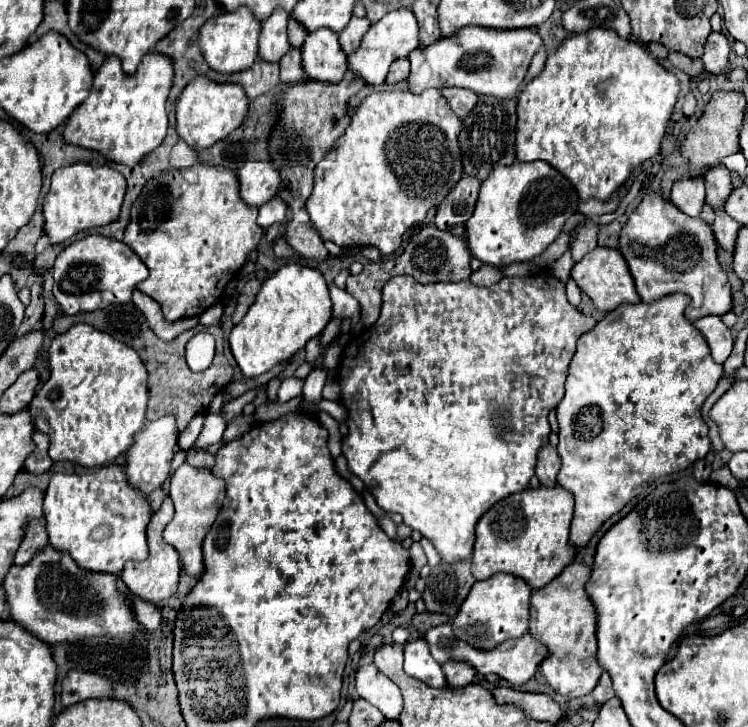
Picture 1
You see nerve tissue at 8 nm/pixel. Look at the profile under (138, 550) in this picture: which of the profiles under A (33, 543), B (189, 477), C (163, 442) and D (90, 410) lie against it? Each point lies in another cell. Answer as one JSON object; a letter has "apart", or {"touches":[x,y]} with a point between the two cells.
{"A":{"touches":[46,529]},"B":"apart","C":{"touches":[131,483]},"D":{"touches":[102,465]}}

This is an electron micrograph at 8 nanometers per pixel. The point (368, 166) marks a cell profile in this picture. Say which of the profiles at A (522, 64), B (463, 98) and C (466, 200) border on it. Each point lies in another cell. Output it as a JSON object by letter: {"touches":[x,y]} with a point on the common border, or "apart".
{"A":{"touches":[424,90]},"B":{"touches":[449,105]},"C":{"touches":[451,189]}}

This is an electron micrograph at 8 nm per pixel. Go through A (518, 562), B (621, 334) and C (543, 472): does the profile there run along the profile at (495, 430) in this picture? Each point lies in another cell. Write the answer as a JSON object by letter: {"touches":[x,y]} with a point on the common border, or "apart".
{"A":{"touches":[485,512]},"B":{"touches":[571,361]},"C":{"touches":[537,457]}}

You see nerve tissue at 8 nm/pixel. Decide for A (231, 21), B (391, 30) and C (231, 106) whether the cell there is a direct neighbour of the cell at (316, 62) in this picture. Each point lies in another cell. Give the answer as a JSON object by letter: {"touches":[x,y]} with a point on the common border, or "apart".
{"A":"apart","B":{"touches":[347,62]},"C":"apart"}

